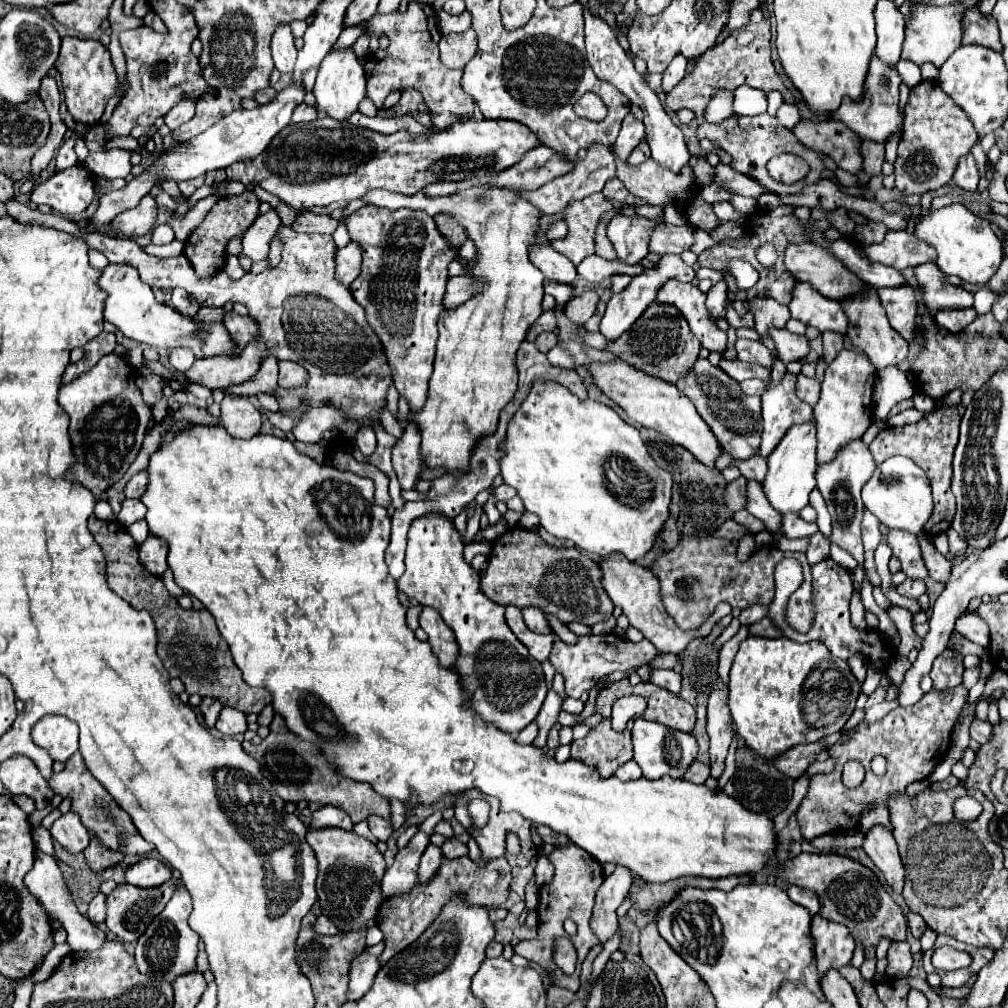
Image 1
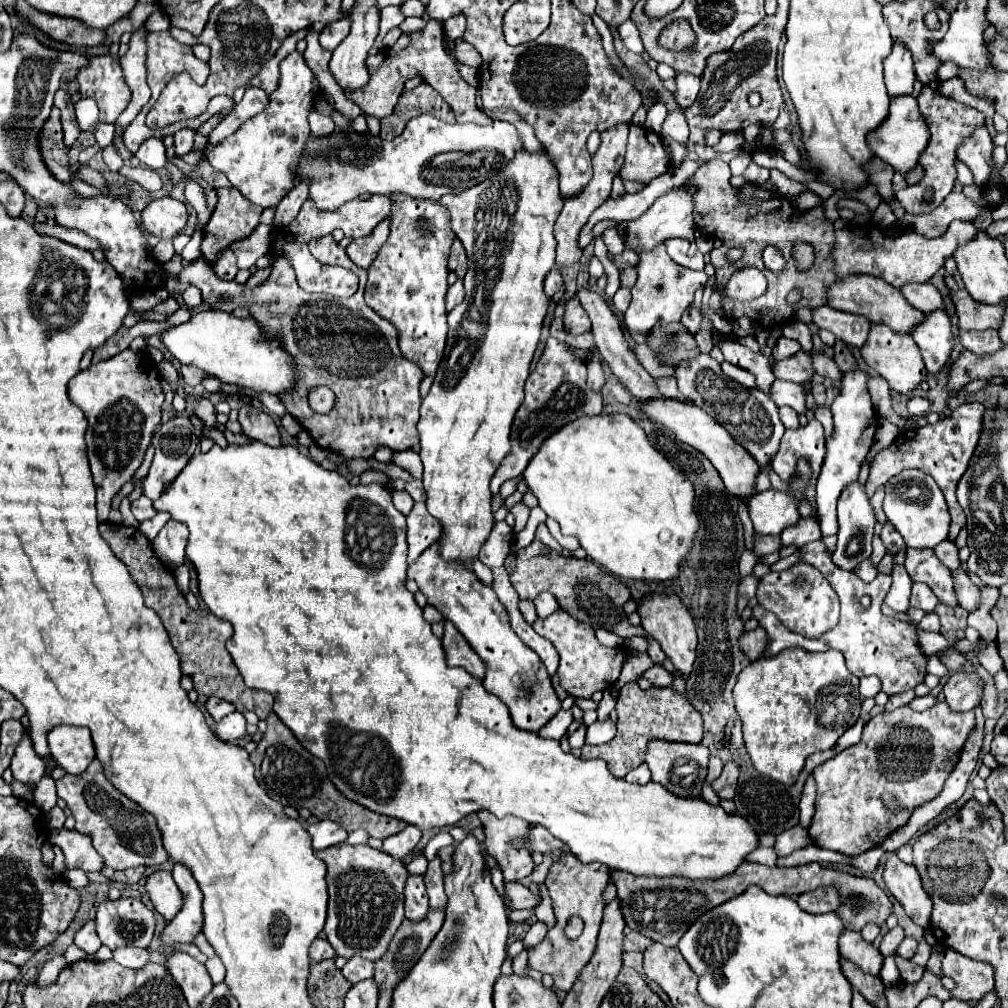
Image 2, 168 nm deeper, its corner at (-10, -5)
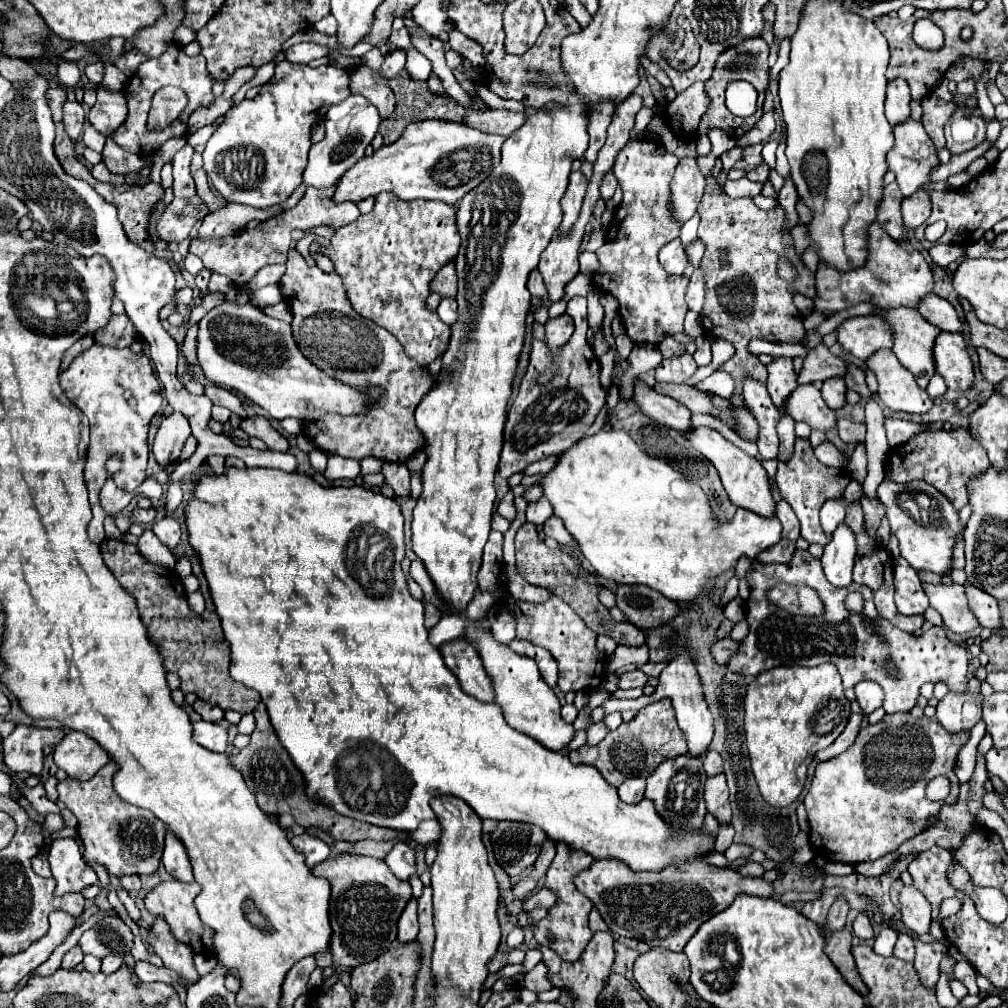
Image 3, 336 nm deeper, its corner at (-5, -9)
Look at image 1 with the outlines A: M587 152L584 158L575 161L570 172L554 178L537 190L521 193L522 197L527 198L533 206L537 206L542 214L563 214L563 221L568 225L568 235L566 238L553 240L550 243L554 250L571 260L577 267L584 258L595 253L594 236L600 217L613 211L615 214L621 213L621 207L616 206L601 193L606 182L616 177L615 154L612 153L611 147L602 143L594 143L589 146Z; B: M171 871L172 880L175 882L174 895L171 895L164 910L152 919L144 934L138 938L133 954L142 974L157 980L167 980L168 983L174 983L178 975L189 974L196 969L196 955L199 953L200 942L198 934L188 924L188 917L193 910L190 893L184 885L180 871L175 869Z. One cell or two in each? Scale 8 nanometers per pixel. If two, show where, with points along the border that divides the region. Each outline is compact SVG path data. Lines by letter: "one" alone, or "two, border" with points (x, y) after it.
A: two, border (600, 192), (594, 192), (581, 199), (573, 200), (564, 209), (564, 213)
B: one

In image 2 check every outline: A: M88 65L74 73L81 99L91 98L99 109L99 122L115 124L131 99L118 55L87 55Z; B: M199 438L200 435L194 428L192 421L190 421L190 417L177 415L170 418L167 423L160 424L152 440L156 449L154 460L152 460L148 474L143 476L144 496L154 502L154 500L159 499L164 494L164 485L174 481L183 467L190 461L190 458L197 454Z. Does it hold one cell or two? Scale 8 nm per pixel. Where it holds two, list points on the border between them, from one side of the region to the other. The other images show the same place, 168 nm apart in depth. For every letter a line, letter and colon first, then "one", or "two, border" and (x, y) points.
A: one
B: one

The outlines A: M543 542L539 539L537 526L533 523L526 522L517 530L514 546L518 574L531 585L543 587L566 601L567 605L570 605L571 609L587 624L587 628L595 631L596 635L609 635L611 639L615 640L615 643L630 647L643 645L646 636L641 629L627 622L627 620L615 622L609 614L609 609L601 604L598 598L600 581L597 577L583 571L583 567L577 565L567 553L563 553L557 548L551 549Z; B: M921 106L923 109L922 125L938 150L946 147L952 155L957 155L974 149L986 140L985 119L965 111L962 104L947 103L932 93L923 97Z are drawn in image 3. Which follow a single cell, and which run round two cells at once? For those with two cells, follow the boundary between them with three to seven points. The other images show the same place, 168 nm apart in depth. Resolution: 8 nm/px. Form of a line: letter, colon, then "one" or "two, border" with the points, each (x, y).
A: one
B: two, border (958, 104), (943, 128), (946, 146)

